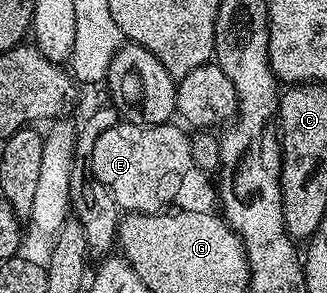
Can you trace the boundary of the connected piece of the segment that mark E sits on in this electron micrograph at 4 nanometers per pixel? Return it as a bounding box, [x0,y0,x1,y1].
[90,121,218,213]

